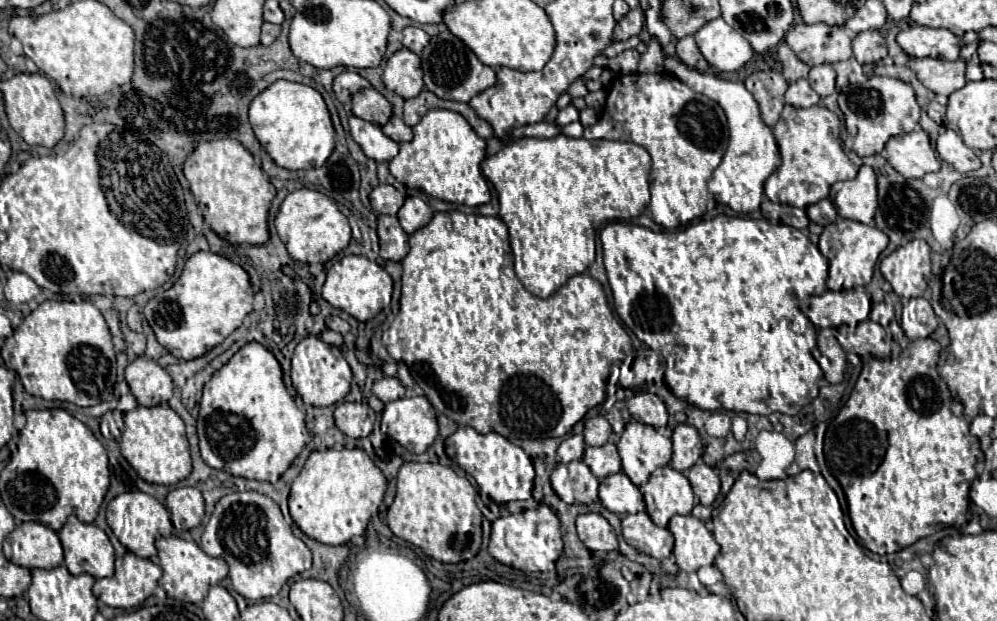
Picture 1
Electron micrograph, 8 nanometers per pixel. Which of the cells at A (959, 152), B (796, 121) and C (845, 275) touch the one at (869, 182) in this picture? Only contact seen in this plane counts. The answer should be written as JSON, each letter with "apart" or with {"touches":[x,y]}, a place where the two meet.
{"A":"apart","B":{"touches":[842,180]},"C":{"touches":[856,220]}}

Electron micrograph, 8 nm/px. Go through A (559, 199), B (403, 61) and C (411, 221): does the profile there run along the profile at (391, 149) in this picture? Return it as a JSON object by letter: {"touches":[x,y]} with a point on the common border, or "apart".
{"A":"apart","B":"apart","C":"apart"}

